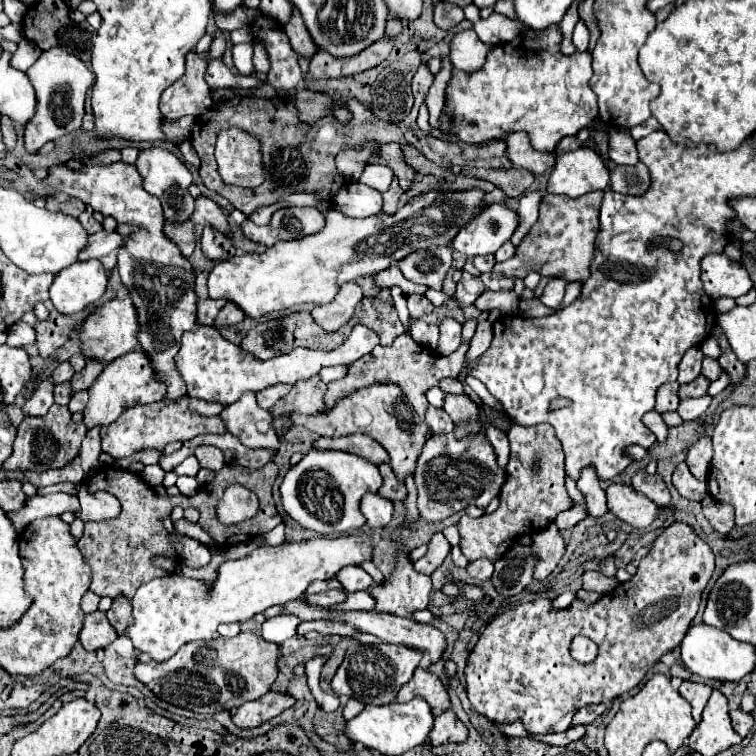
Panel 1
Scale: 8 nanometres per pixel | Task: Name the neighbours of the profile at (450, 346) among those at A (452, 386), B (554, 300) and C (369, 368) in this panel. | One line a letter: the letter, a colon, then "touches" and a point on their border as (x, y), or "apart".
A: apart
B: apart
C: touches (452, 352)

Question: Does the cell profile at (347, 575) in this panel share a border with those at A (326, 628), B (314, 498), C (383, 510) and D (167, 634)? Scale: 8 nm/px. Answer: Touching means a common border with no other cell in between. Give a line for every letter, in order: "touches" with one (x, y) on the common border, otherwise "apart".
A: apart
B: apart
C: apart
D: touches (347, 566)

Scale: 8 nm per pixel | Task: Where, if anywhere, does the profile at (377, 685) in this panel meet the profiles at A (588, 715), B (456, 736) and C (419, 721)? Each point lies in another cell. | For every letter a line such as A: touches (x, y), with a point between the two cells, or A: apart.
A: apart
B: apart
C: touches (380, 704)

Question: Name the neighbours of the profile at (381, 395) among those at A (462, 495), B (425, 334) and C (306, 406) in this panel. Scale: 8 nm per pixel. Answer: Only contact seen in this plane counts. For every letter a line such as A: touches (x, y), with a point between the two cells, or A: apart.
A: touches (419, 454)
B: apart
C: touches (305, 413)

